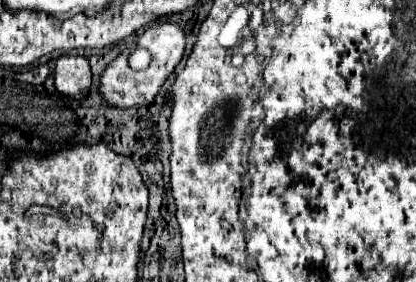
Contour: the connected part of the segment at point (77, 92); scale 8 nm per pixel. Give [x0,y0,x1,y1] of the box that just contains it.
[55,55,91,101]

